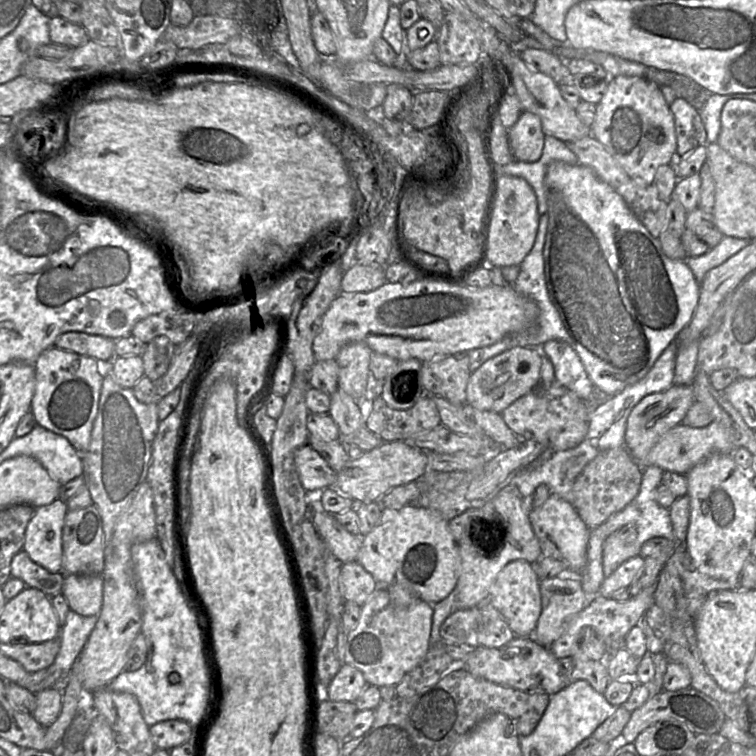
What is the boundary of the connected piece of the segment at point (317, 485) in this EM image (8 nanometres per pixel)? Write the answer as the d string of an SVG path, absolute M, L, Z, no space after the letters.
M309 444L295 451L294 462L306 492L334 487L336 472Z

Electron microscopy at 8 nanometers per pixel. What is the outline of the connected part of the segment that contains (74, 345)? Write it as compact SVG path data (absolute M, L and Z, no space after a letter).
M66 332L56 338L54 346L97 360L106 361L112 360L115 356L115 341L100 335L90 335L83 332Z

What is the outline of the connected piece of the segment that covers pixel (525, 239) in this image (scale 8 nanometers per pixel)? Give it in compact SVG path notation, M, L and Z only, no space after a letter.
M499 176L495 208L488 236L487 263L490 267L520 265L533 247L539 221L537 197L531 185L521 177Z

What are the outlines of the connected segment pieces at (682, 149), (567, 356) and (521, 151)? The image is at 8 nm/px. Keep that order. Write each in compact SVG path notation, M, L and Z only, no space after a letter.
M676 98L669 107L674 117L676 159L708 143L701 117L693 105L683 98Z
M550 340L541 346L541 354L550 359L555 380L581 399L588 399L596 389L577 352L564 341Z
M523 111L515 125L509 129L509 144L517 161L538 161L543 152L544 141L541 119L532 112Z

